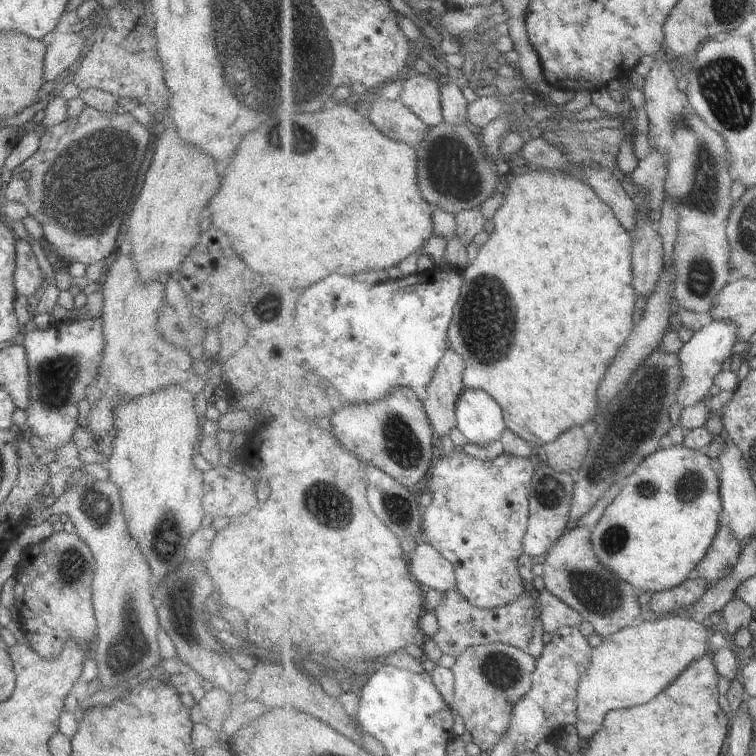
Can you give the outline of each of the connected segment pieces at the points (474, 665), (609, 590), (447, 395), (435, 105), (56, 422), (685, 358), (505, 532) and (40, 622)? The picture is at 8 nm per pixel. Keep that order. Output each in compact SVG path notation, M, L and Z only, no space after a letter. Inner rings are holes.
M490 643L474 646L456 660L452 667L455 672L456 690L454 690L454 700L450 705L463 718L465 729L471 733L472 741L480 747L481 751L491 754L503 741L504 736L510 730L516 704L533 688L533 677L537 665L537 658L531 656L528 651L510 643Z
M586 526L568 530L546 556L543 580L548 590L578 610L606 640L628 626L640 626L645 609L640 606L639 590L624 582L598 558L592 540L593 531Z
M449 347L428 388L428 400L425 403L439 439L458 427L457 406L467 388L464 380L466 369L464 356Z
M424 74L406 78L402 99L431 127L445 122L443 86L434 78Z
M102 316L84 320L58 320L48 330L25 331L22 346L26 349L28 386L30 386L30 406L26 410L27 424L30 426L29 434L38 435L44 440L45 447L41 451L57 451L72 440L73 432L80 420L78 402L86 397L86 389L96 384L100 376L100 363L106 346L102 323Z
M713 318L684 345L679 354L684 371L684 382L679 390L679 404L684 409L690 406L700 406L700 402L706 403L704 399L710 396L710 388L714 386L720 372L724 370L724 362L734 354L739 339L740 328L736 322Z
M455 450L450 456L445 456L439 460L437 465L433 469L431 490L433 500L427 508L424 509L424 529L426 540L436 547L444 554L454 566L456 566L457 578L459 579L459 590L471 603L475 603L476 607L482 607L487 609L497 609L506 606L507 604L514 604L518 598L524 596L526 592L525 581L520 574L520 568L518 568L518 560L520 556L525 552L525 538L529 526L531 525L531 492L532 485L535 481L536 468L532 464L530 458L522 458L514 454L502 453L500 456L492 460L481 460L475 458L468 453L458 452Z
M63 530L55 532L48 540L36 545L33 551L27 547L22 552L24 556L17 565L14 576L17 577L17 582L24 586L24 595L17 608L20 615L18 628L25 633L28 644L43 658L58 658L66 638L74 638L82 645L92 642L96 634L96 618L92 608L92 576L95 560L86 542L76 532Z

